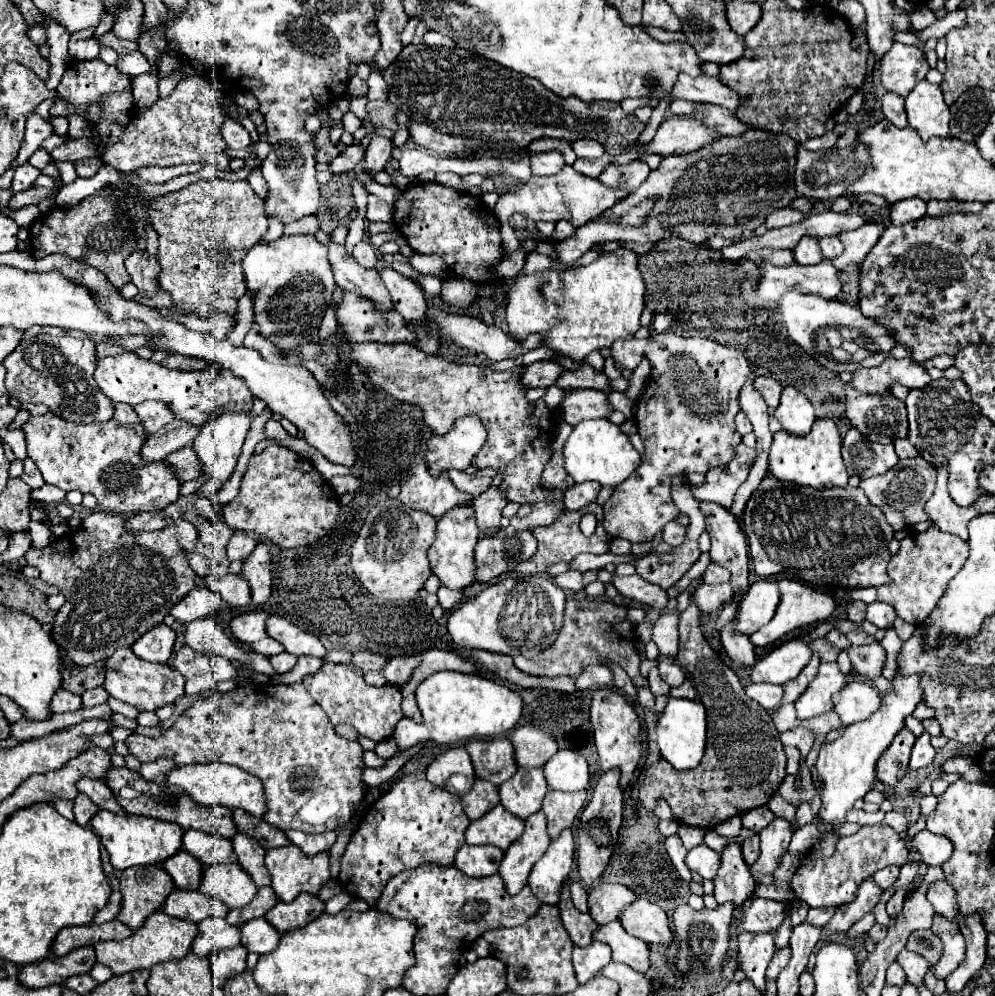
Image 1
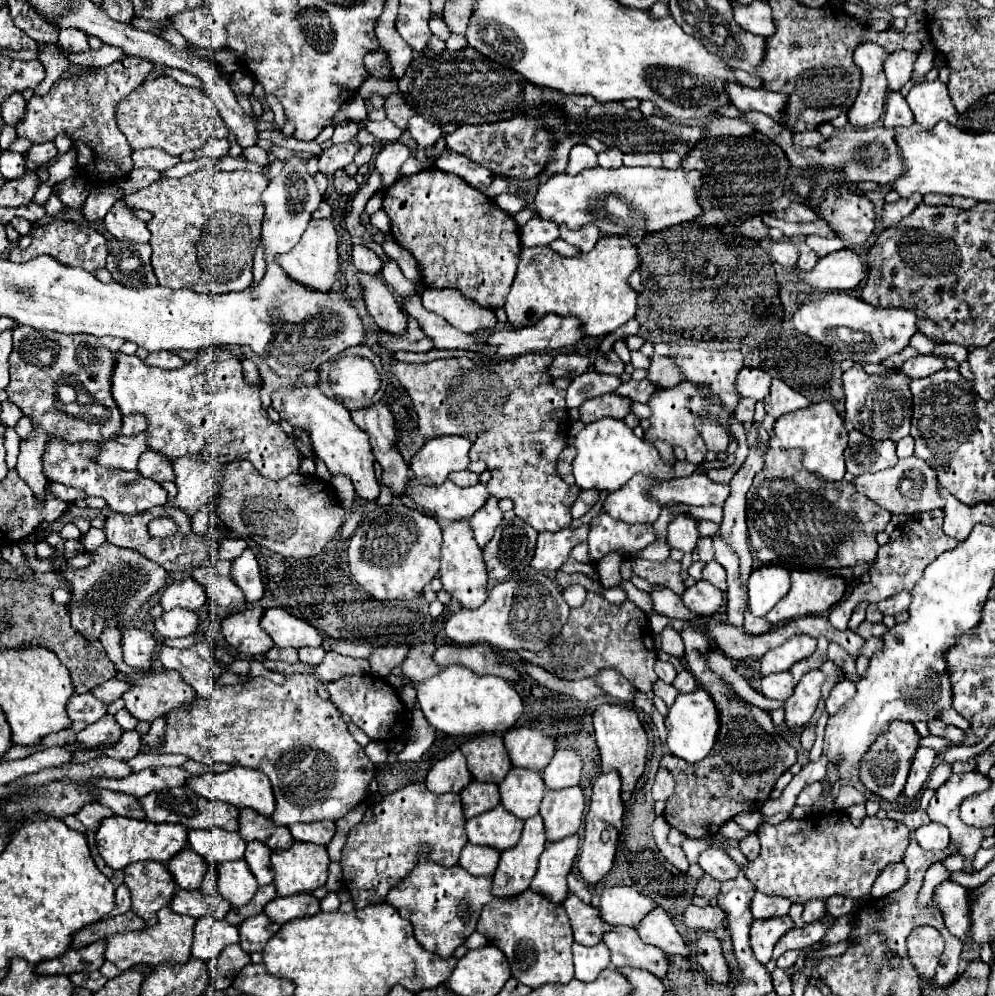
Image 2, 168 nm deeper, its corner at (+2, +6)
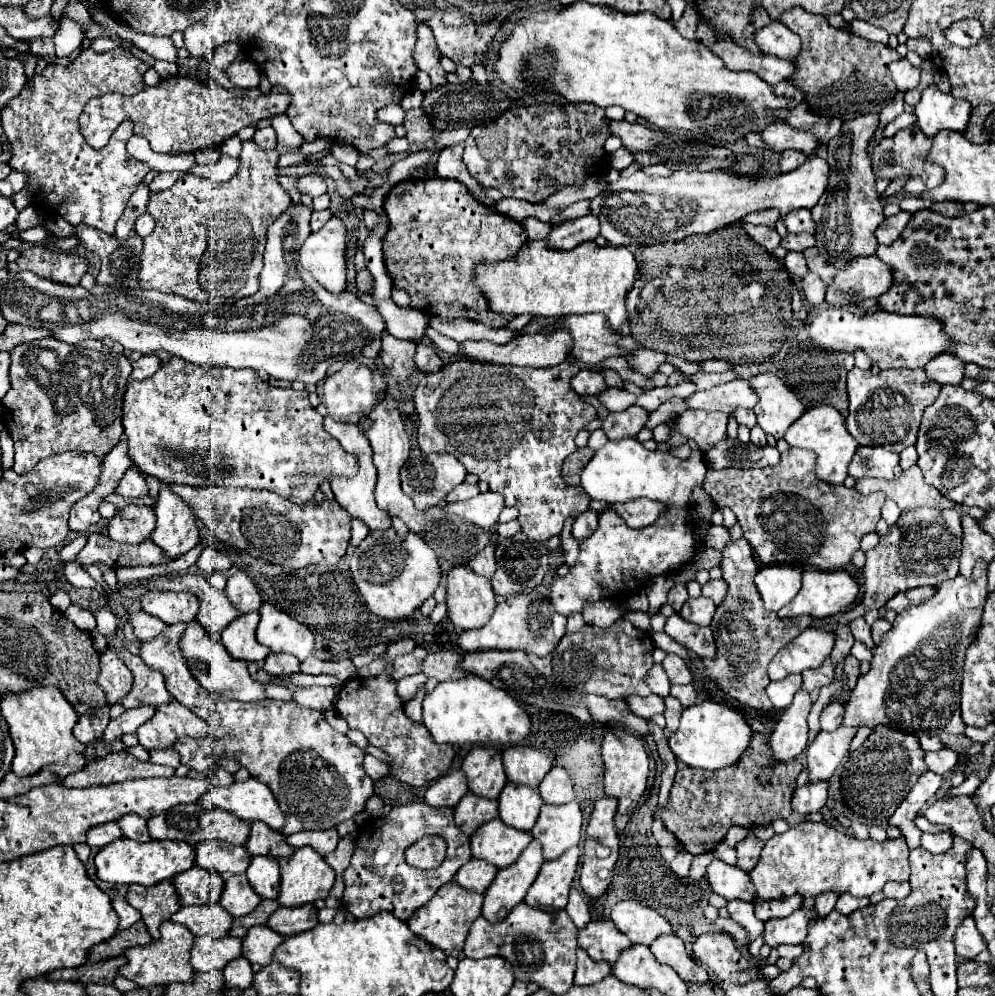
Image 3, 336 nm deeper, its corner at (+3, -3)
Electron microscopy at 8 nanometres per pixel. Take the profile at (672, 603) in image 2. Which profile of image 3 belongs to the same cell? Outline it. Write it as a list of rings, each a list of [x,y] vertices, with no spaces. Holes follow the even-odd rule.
[[[677,613],[667,619],[665,633],[675,639],[679,645],[691,649],[697,657],[713,657],[715,655],[715,641],[711,627],[697,627],[687,623]]]

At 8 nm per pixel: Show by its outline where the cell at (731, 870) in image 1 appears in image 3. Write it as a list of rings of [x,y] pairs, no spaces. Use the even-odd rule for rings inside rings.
[[[729,901],[727,909],[731,913],[731,919],[735,919],[739,925],[743,925],[749,931],[749,939],[757,939],[763,933],[763,923],[753,915],[753,905],[745,901]]]

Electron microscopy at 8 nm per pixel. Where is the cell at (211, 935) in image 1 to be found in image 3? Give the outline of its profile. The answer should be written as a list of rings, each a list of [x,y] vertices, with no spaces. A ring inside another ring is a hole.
[[[203,935],[195,939],[195,945],[191,949],[191,965],[195,971],[225,969],[225,965],[237,959],[237,955],[241,955],[241,939],[213,939],[211,935]]]

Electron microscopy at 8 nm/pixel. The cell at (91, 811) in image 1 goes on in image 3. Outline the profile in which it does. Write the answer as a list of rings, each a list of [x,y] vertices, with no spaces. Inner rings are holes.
[[[105,823],[105,825],[97,825],[93,829],[89,829],[87,833],[87,845],[101,849],[109,843],[113,843],[115,839],[121,837],[121,829],[117,823]]]

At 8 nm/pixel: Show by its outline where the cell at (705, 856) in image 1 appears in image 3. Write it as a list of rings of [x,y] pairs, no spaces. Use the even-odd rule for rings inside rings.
[[[715,859],[707,869],[707,879],[713,891],[725,897],[727,901],[733,901],[733,899],[749,901],[749,903],[757,901],[757,897],[753,897],[753,883],[749,881],[749,875],[739,867],[731,867]]]

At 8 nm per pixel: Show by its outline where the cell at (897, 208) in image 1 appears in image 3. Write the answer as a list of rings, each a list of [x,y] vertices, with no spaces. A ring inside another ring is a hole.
[[[899,211],[897,215],[893,215],[893,217],[887,217],[879,227],[877,227],[877,241],[881,243],[881,245],[891,245],[899,235],[901,235],[901,231],[905,229],[905,225],[907,225],[907,221],[911,219],[911,213],[905,213],[905,211]]]

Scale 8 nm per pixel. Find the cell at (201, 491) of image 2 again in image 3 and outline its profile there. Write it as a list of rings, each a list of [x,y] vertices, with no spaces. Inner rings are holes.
[[[165,483],[161,485],[159,499],[153,509],[157,517],[157,527],[151,533],[151,539],[155,545],[161,547],[165,559],[177,559],[197,545],[199,533],[193,511]]]

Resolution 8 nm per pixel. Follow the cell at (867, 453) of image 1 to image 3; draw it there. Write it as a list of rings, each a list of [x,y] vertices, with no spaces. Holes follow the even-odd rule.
[[[859,447],[849,465],[849,475],[855,479],[861,477],[897,479],[901,471],[903,469],[899,467],[899,455],[877,447]]]

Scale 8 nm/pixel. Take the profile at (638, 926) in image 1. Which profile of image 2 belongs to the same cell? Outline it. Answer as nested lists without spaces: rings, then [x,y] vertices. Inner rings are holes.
[[[654,908],[650,916],[642,918],[642,924],[638,924],[638,936],[652,946],[658,946],[666,954],[682,954],[688,956],[690,950],[686,950],[686,944],[682,936],[678,934],[676,926],[672,924],[670,916],[662,908]]]

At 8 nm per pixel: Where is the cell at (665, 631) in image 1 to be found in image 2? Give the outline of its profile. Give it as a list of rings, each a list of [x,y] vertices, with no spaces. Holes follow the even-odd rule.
[[[666,626],[660,632],[660,638],[662,638],[662,650],[666,654],[676,656],[676,658],[682,658],[684,656],[684,642],[680,638],[680,632],[676,632],[672,626]]]

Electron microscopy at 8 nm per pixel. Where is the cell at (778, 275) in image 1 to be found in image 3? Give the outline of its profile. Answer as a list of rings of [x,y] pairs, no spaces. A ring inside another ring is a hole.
[[[877,255],[859,257],[839,271],[833,285],[827,287],[825,301],[833,307],[853,305],[871,297],[879,297],[893,285],[893,269]]]

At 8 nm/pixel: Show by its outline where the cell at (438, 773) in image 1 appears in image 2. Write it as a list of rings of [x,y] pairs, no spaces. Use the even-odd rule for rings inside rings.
[[[456,748],[430,768],[426,776],[426,786],[434,794],[446,794],[446,792],[460,792],[470,780],[472,774],[468,772],[466,758]]]

